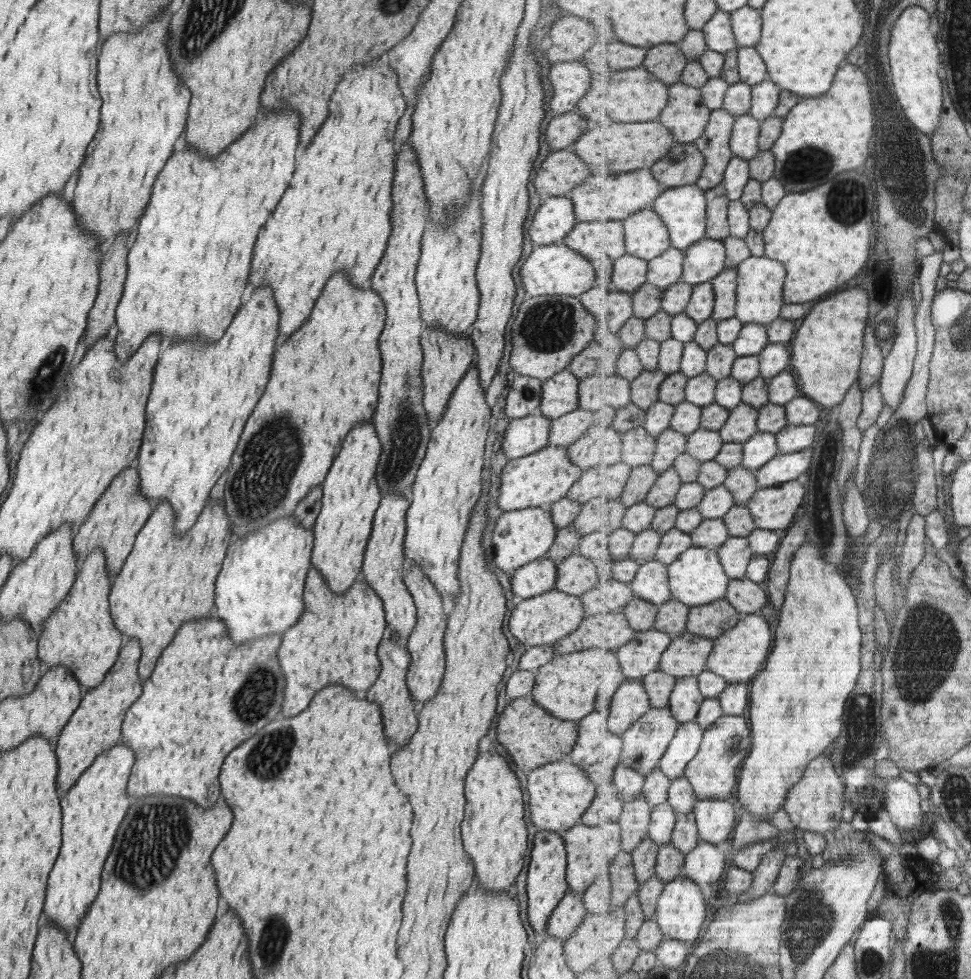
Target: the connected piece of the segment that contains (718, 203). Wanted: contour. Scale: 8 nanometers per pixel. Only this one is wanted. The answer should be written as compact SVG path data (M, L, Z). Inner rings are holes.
M725 184L715 189L707 189L709 198L709 236L716 239L727 239L733 236L731 225L731 204L733 200Z

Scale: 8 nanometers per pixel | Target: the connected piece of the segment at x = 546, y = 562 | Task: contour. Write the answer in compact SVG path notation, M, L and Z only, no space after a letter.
M543 556L517 568L510 577L513 594L526 600L555 588L557 563Z

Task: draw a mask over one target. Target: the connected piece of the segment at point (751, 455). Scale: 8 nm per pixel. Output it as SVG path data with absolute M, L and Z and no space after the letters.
M760 432L745 443L745 465L755 470L774 461L780 454L783 450L778 436L773 433Z

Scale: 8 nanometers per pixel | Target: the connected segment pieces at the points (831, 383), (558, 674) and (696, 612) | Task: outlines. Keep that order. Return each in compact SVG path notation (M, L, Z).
M862 288L846 289L829 299L818 303L818 306L805 318L804 326L797 332L798 338L791 343L793 366L801 380L804 393L831 409L841 406L861 380L864 352L866 352L866 328L873 308L870 294Z
M586 649L557 654L550 662L537 669L530 696L552 716L579 721L599 706L605 709L611 707L615 694L629 680L617 650Z
M728 597L704 606L694 606L689 631L717 639L735 628L749 613L740 612Z

